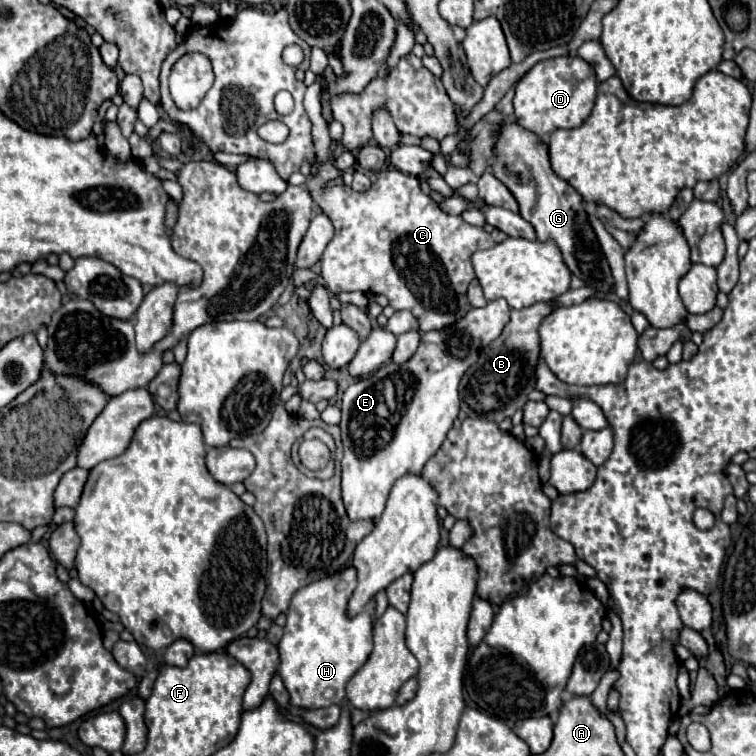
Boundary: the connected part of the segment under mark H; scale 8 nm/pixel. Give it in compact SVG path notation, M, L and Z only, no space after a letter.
M347 567L333 577L301 587L293 595L279 641L279 675L289 691L289 705L299 709L321 709L341 703L347 681L365 665L373 649L371 629L375 601L371 601L363 613L349 619L345 607L355 585L357 577L353 567Z

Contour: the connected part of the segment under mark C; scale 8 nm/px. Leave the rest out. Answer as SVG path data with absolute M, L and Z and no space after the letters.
M321 75L313 85L307 87L305 93L305 111L311 119L311 133L313 133L313 149L315 149L315 165L317 173L307 177L307 189L315 201L315 205L331 219L335 227L335 235L325 247L325 253L321 257L321 277L325 279L325 285L337 295L341 291L363 291L367 295L385 295L389 299L389 305L395 309L407 309L411 311L421 331L441 331L459 319L463 319L471 305L467 301L467 287L473 281L473 265L469 257L475 251L489 249L495 245L491 235L483 227L475 227L463 221L463 217L447 215L439 209L439 205L425 195L419 189L419 179L413 175L405 175L397 169L379 171L379 179L371 185L369 191L357 193L351 187L327 187L327 181L339 177L339 169L333 163L333 151L331 151L331 135L327 129L327 121L321 117Z

